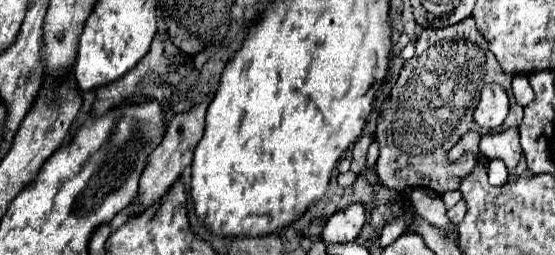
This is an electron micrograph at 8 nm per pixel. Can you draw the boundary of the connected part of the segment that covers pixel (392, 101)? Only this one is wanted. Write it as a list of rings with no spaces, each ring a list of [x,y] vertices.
[[[471,17],[445,29],[423,29],[415,49],[415,57],[403,65],[395,87],[381,107],[375,131],[379,141],[375,169],[381,185],[391,191],[421,187],[443,195],[457,189],[457,183],[477,165],[473,155],[461,157],[457,163],[449,163],[445,157],[467,131],[475,129],[473,89],[497,83],[511,95],[513,77],[501,71]]]

